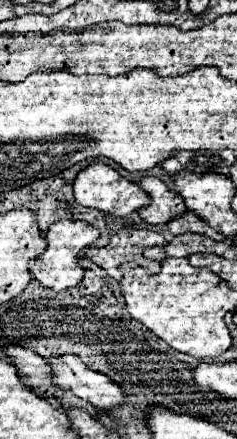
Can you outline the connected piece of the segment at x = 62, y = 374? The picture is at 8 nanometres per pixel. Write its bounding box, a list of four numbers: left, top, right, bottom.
[48,354,124,410]

